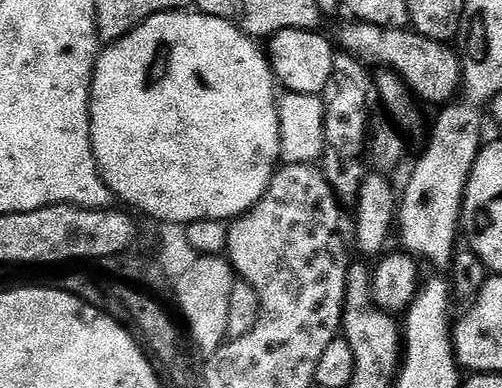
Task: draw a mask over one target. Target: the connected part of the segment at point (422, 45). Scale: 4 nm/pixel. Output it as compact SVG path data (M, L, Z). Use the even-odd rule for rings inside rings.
M355 19L347 23L349 25L340 29L339 48L365 66L381 65L381 70L396 73L420 101L422 99L435 107L443 107L461 92L464 66L461 54L451 44L426 39L411 28L383 29Z

